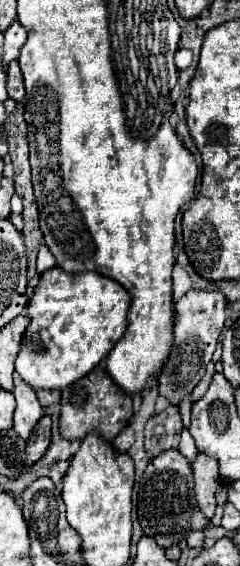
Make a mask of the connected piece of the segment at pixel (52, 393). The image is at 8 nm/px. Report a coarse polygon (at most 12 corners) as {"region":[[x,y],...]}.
{"region":[[37,390],[43,408],[59,404],[57,390]]}

